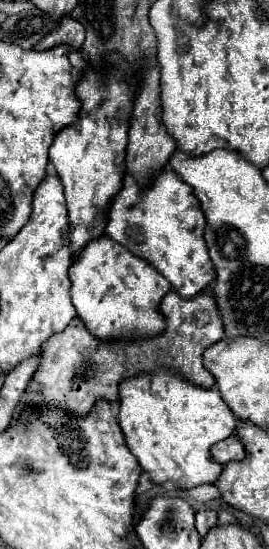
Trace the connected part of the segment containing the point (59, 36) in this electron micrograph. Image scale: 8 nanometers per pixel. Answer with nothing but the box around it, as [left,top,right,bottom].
[35,16,85,50]

